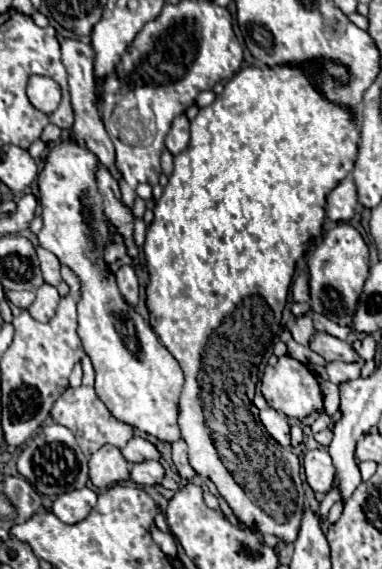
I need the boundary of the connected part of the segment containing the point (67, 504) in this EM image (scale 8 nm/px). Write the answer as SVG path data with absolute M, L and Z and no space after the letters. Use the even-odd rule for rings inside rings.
M82 488L72 490L70 494L60 494L52 504L52 512L64 524L78 524L92 512L94 506L96 506L96 492L90 488Z

